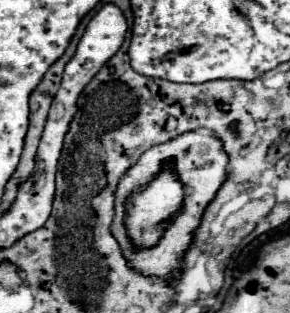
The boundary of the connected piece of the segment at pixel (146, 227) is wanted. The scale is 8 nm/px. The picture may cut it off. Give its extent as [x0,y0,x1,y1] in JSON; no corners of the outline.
[126,169,184,247]

